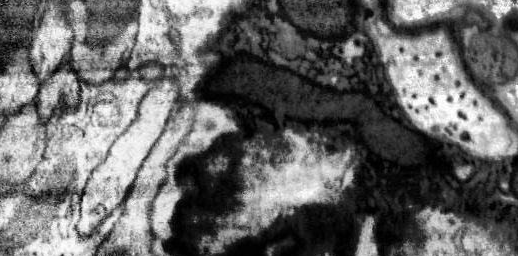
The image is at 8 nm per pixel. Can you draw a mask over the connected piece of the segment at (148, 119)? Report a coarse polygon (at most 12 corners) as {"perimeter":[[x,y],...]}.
{"perimeter":[[163,78],[93,170],[81,234],[117,208],[179,98]]}

